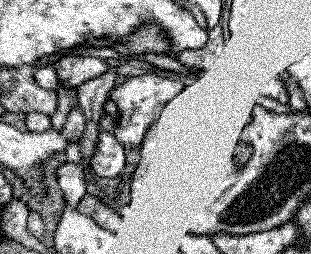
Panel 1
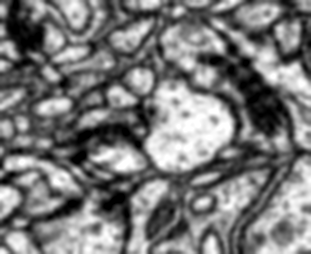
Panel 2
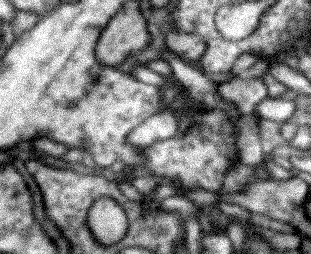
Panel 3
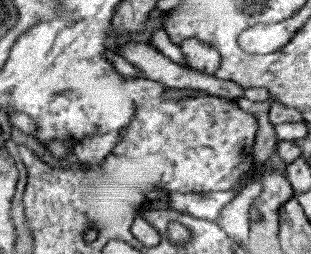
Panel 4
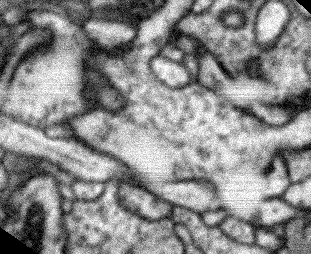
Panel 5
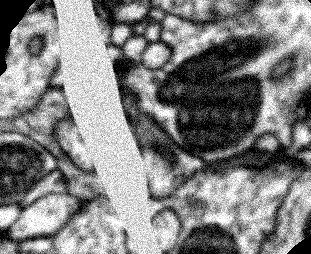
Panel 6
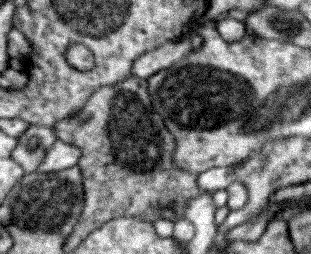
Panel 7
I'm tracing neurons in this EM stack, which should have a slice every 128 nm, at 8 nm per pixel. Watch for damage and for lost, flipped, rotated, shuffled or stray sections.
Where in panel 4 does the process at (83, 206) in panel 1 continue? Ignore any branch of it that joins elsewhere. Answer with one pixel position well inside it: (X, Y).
(200, 57)

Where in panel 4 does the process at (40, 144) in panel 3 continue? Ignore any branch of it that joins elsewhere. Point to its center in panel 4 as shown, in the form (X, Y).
(19, 122)

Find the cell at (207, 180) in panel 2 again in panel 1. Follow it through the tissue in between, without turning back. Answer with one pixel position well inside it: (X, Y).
(267, 190)

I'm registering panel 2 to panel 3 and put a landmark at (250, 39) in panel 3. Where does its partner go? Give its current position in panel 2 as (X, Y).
(60, 39)

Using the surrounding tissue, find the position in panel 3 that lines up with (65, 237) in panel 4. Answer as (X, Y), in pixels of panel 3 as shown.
(82, 249)

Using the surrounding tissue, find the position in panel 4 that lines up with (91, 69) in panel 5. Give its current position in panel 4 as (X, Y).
(68, 118)

